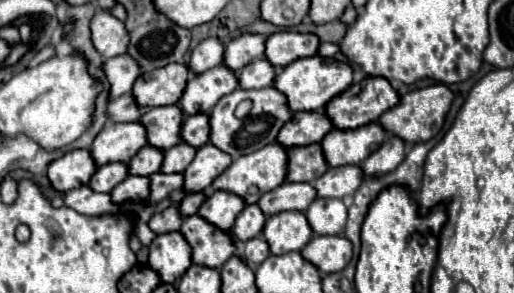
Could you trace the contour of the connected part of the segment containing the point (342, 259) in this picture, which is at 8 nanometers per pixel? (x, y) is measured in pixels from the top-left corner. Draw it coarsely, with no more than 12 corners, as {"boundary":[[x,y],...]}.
{"boundary":[[312,237],[300,255],[324,275],[342,271],[352,243]]}

